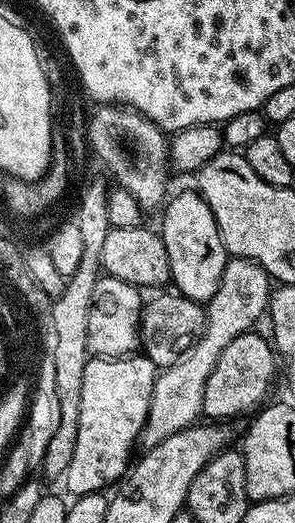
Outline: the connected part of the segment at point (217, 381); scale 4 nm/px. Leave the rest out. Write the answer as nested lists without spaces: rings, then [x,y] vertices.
[[[253,330],[234,338],[234,342],[222,350],[214,370],[210,370],[210,378],[206,378],[206,394],[202,394],[203,415],[209,416],[209,421],[228,422],[224,420],[232,420],[243,412],[251,413],[269,399],[268,391],[272,388],[276,368],[278,372],[278,356],[269,337],[259,336],[258,333]]]

